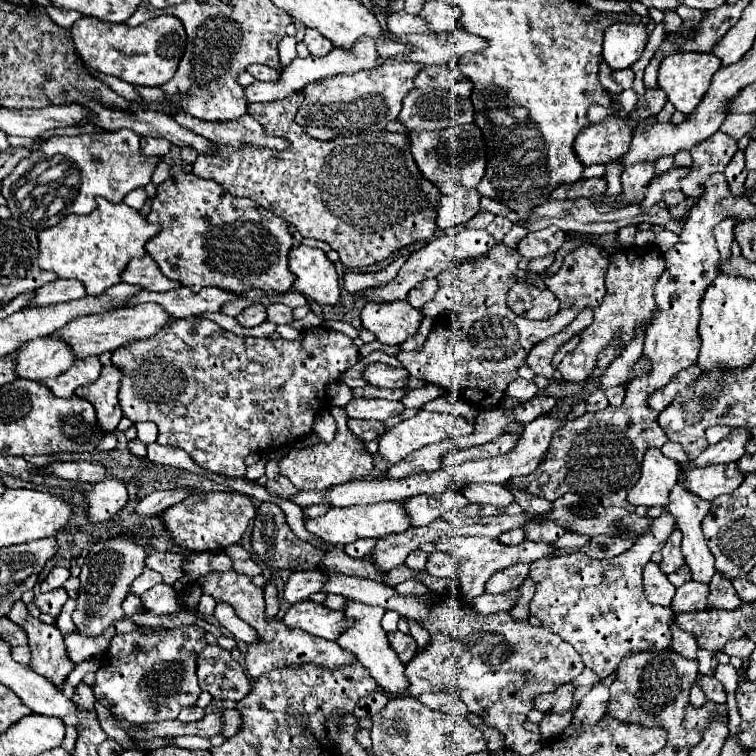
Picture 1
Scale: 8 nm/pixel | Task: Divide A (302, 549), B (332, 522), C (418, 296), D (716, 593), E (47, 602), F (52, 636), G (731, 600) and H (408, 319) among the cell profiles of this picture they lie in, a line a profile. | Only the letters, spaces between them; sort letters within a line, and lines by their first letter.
A
B
C
D G
E
F
H

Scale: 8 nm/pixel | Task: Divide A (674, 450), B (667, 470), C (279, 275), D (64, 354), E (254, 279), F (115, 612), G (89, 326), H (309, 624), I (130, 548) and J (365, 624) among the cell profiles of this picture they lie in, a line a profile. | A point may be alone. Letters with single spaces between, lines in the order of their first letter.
A
B
C E
D
F I
G
H
J

